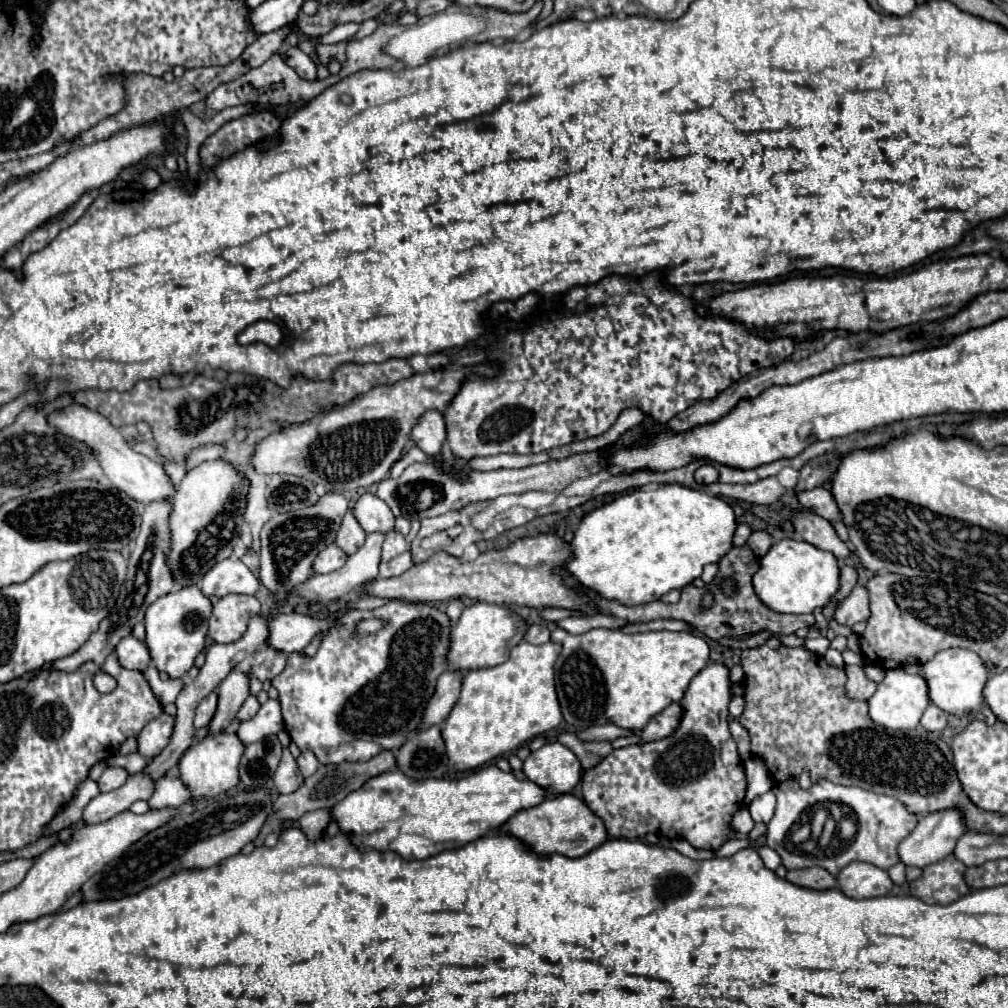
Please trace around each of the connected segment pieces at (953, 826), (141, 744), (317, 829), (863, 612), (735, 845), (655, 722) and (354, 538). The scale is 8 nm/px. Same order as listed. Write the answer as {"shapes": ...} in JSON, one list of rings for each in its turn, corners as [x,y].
{"shapes":[[[[942,810],[922,816],[918,826],[898,844],[898,856],[906,866],[930,866],[952,854],[966,826],[958,810]]],[[[162,714],[156,720],[150,720],[142,728],[142,732],[136,736],[138,754],[144,756],[144,758],[152,758],[152,756],[160,754],[170,740],[172,724],[174,724],[174,718],[168,716],[168,714]]],[[[316,810],[316,812],[306,812],[298,820],[298,826],[310,840],[318,840],[324,836],[328,822],[330,822],[330,810]]],[[[856,586],[848,598],[844,598],[836,608],[836,622],[840,626],[852,628],[854,624],[866,620],[870,616],[868,610],[868,592],[864,586]]],[[[728,840],[726,844],[720,846],[718,856],[732,856],[734,852],[738,852],[740,848],[746,848],[746,846],[750,846],[748,840]]],[[[670,704],[664,712],[656,714],[644,730],[640,730],[640,744],[646,744],[646,742],[654,742],[654,740],[660,740],[664,736],[670,736],[680,720],[680,714],[682,714],[682,708],[680,704]]],[[[348,510],[344,520],[342,520],[342,526],[340,526],[338,534],[336,534],[336,546],[346,556],[352,556],[364,544],[364,538],[366,538],[366,532],[360,528],[356,518],[352,516],[352,510]]]]}

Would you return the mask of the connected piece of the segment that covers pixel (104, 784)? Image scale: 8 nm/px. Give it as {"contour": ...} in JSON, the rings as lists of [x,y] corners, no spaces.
{"contour":[[[106,768],[102,772],[102,776],[98,778],[98,788],[100,792],[112,792],[116,788],[120,788],[126,782],[128,774],[122,768]]]}

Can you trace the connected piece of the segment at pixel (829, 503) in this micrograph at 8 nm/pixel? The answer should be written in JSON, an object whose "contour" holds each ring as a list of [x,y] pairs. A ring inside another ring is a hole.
{"contour":[[[814,488],[808,492],[800,492],[796,496],[806,508],[814,510],[818,516],[826,518],[828,522],[840,522],[842,520],[842,512],[836,504],[836,498],[832,496],[832,492],[828,488]]]}

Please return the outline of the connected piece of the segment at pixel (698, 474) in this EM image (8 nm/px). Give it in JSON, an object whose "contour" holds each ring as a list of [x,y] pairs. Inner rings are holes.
{"contour":[[[704,464],[694,472],[694,478],[698,484],[712,484],[718,480],[718,470],[712,464]]]}

